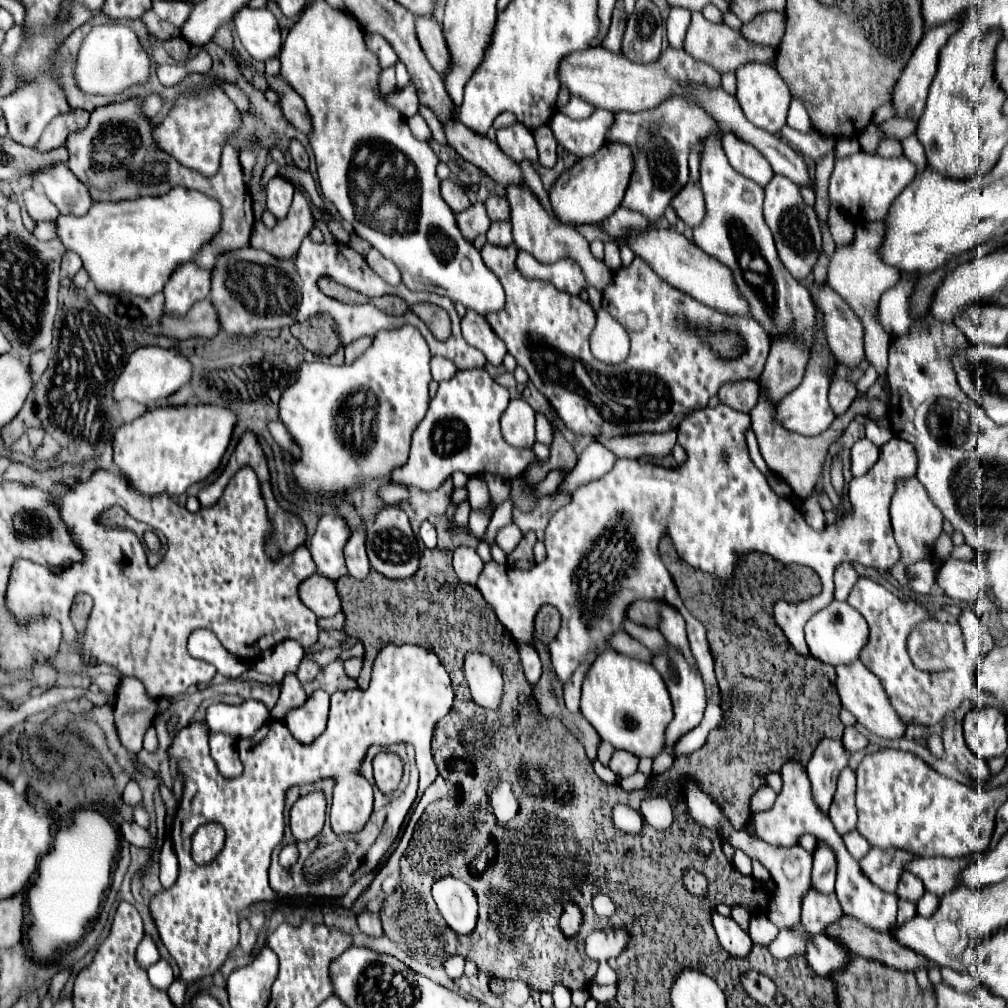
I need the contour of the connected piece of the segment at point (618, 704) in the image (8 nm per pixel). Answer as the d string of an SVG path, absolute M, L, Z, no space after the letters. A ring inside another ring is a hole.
M612 648L598 654L584 676L582 714L594 726L594 730L600 734L602 740L610 742L616 750L626 750L626 752L632 752L640 758L642 756L654 758L656 754L664 752L664 730L674 716L670 694L666 690L662 676L654 670L654 666L648 662L642 662L642 660L630 658L630 656L620 656L620 652L612 652Z

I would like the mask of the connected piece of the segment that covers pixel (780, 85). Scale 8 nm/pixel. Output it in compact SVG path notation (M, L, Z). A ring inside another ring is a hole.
M744 64L744 68L736 70L736 98L754 126L776 134L786 124L786 112L792 96L772 64Z

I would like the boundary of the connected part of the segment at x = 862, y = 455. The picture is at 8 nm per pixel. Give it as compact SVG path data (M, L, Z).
M858 440L852 446L852 476L864 476L878 460L878 452L880 448L876 444L872 444L870 440Z

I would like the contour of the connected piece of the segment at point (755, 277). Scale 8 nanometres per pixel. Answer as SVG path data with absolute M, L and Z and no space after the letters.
M712 134L704 140L700 158L700 188L706 200L706 218L702 226L694 228L696 246L732 268L734 278L750 304L752 318L764 326L770 338L800 334L808 340L808 346L812 346L814 304L810 292L796 282L778 258L772 232L768 232L768 224L764 224L764 188L734 172L724 156L720 134Z

